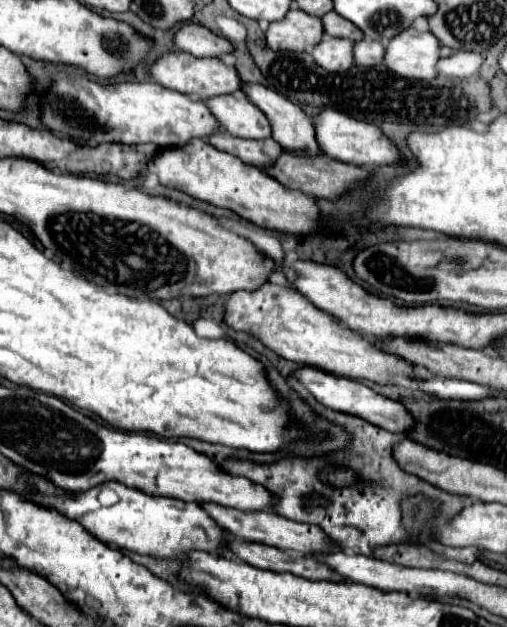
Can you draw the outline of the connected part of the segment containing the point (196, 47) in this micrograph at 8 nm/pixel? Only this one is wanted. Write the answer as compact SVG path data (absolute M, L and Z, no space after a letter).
M182 22L174 32L174 44L178 50L188 52L192 56L220 56L232 52L232 44L208 30L206 26L194 22Z

